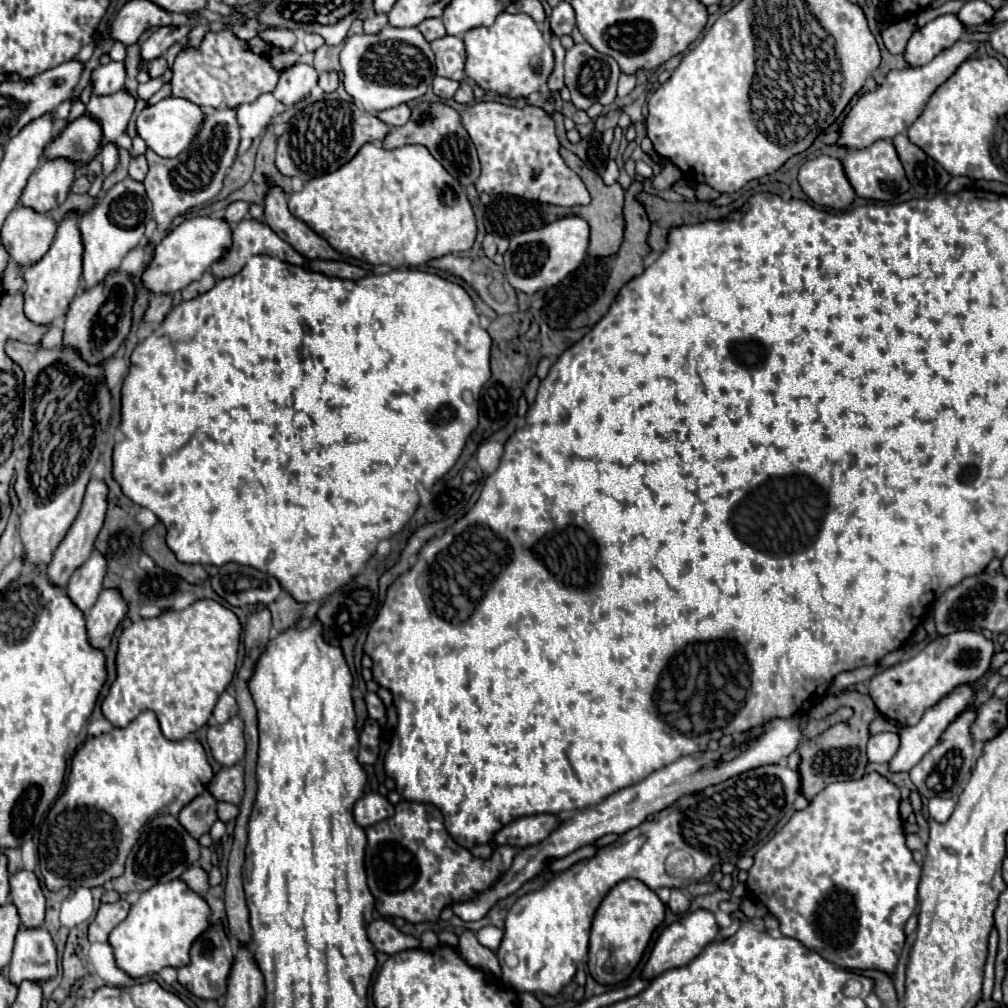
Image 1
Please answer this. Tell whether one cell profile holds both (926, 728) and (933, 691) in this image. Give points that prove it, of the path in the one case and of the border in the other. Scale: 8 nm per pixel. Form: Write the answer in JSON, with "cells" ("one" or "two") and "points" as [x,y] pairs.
{"cells":"two","points":[[903,727],[910,727],[919,723],[923,713],[929,707],[938,703],[947,693],[951,693],[959,685],[978,682]]}

